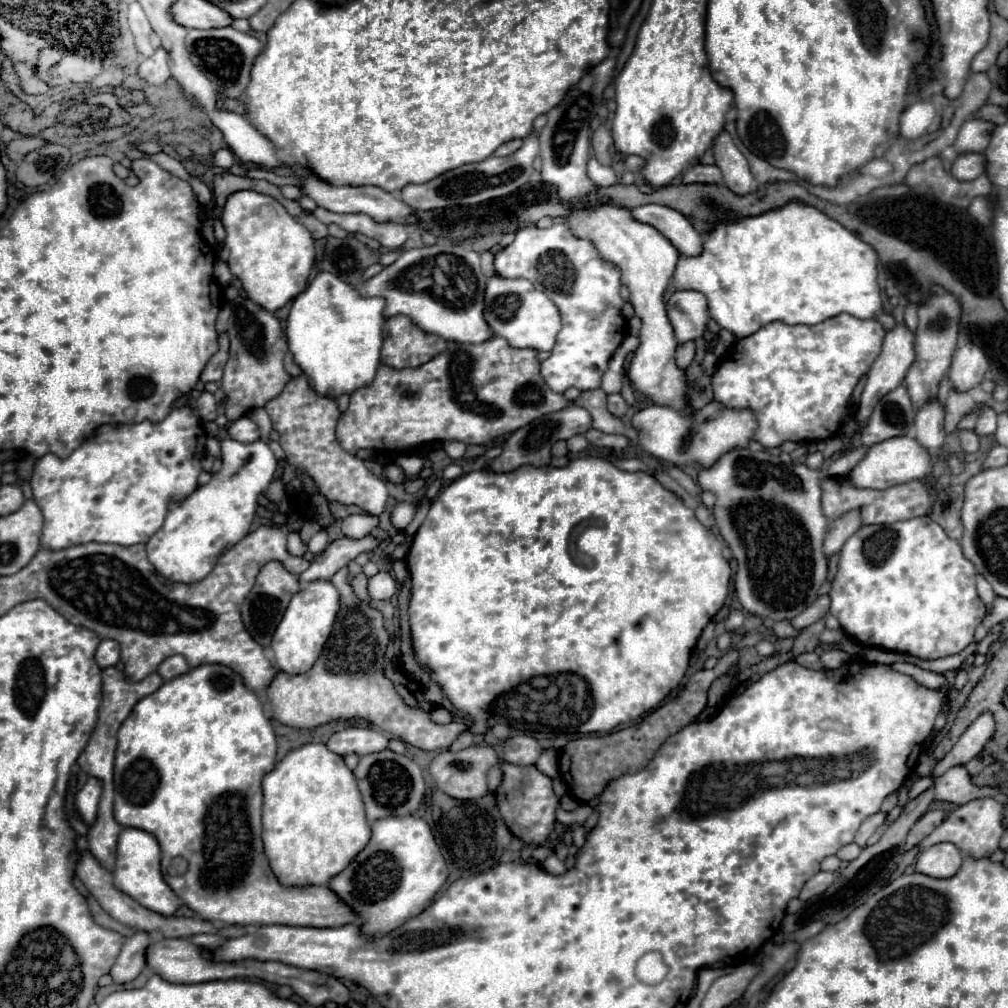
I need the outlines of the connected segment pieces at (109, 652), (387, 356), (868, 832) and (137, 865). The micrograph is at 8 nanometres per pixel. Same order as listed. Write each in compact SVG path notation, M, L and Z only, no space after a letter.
M105 639L99 643L97 651L95 651L95 661L101 669L105 667L113 667L119 661L119 643L113 639Z
M407 315L389 317L385 323L385 343L381 361L395 369L413 367L429 361L447 347L439 335L425 333Z
M877 813L877 815L871 815L871 817L867 817L863 823L861 823L861 827L857 829L857 835L855 835L855 843L859 845L859 847L865 847L865 843L867 843L867 839L873 835L873 831L885 821L885 813Z
M125 827L119 835L119 845L117 845L117 863L115 863L115 871L113 871L113 883L119 891L127 893L129 897L133 897L137 903L141 903L143 907L171 917L175 915L175 911L181 905L181 899L171 891L171 887L163 881L161 875L161 851L159 851L159 843L155 841L155 837L147 831L141 829L133 829L133 827Z

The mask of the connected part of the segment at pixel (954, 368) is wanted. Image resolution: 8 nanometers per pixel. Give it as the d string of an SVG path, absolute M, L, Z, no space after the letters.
M967 341L963 347L957 347L953 353L953 361L949 367L949 379L955 391L969 391L985 379L989 361L985 353L975 343Z

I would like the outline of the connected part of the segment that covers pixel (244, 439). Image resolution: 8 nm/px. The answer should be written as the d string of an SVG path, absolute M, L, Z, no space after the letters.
M241 417L241 419L233 421L227 431L229 431L231 439L241 441L241 443L251 443L251 441L259 439L259 429L249 417Z

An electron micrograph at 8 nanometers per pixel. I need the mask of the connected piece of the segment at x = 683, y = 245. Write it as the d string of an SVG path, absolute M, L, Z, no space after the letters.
M655 203L635 207L631 209L631 213L637 221L653 225L665 239L673 243L673 247L677 247L681 255L685 257L701 255L705 237L693 229L691 221L683 213Z

